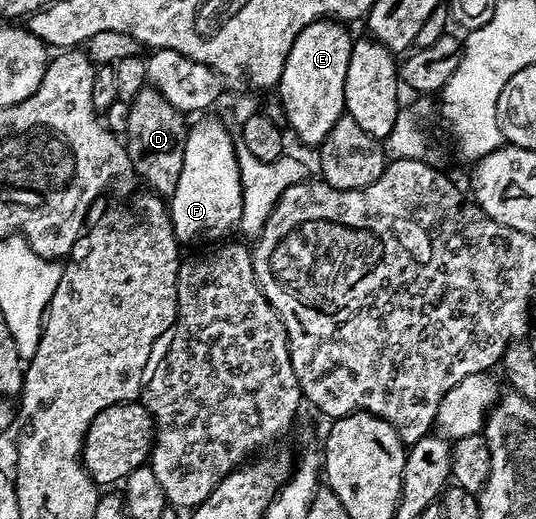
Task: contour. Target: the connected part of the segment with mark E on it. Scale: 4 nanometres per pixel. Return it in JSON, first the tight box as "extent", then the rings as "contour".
{"extent":[276,19,354,143],"contour":[[[317,19],[298,34],[296,41],[292,41],[288,61],[284,61],[284,73],[276,94],[291,129],[302,143],[323,143],[332,125],[336,125],[346,110],[344,77],[348,77],[348,57],[354,48],[354,39],[346,32],[346,27],[342,21]]]}

